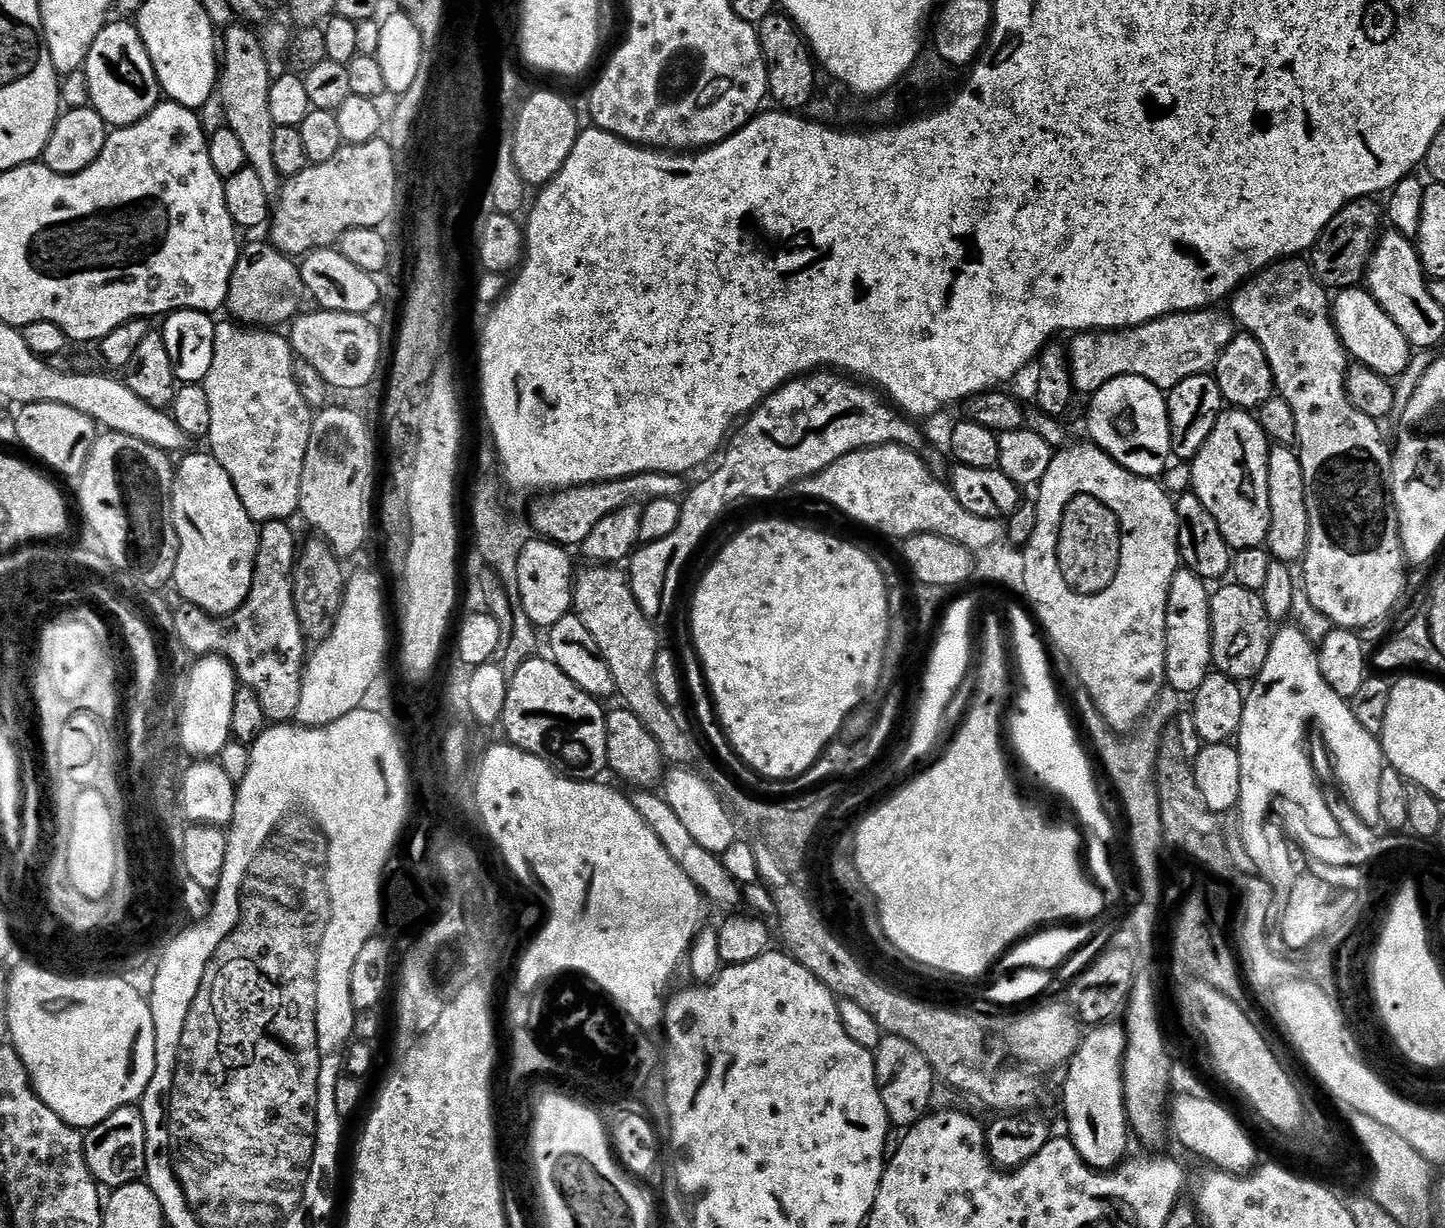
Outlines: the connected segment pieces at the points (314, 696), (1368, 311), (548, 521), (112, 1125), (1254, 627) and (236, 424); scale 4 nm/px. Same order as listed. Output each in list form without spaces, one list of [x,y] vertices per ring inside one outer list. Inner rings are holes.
[[[368,570],[351,573],[345,583],[343,604],[339,608],[334,630],[307,659],[295,721],[301,727],[321,728],[356,711],[366,690],[381,677],[387,646],[380,580]]]
[[[1367,287],[1342,288],[1331,301],[1332,322],[1340,336],[1349,357],[1357,364],[1365,364],[1370,370],[1389,378],[1398,378],[1406,371],[1412,361],[1414,349],[1408,343],[1406,334],[1398,330],[1394,318],[1382,310]]]
[[[639,472],[637,476],[624,476],[621,480],[605,480],[603,484],[581,484],[579,488],[562,488],[551,494],[540,494],[532,504],[530,521],[541,537],[561,546],[579,546],[610,514],[627,504],[649,500],[674,500],[686,492],[685,477],[674,472]]]
[[[136,1106],[119,1108],[114,1110],[114,1114],[110,1114],[110,1118],[98,1122],[98,1126],[87,1129],[84,1138],[84,1157],[97,1185],[105,1189],[108,1187],[108,1190],[115,1190],[127,1184],[137,1183],[145,1175],[148,1166],[143,1111]]]
[[[1234,582],[1215,589],[1210,602],[1212,611],[1212,662],[1215,671],[1237,682],[1251,681],[1260,675],[1272,649],[1274,623],[1267,616],[1261,593],[1246,590]]]
[[[231,323],[216,325],[214,363],[203,383],[206,398],[210,398],[207,447],[222,470],[230,474],[252,520],[287,522],[300,510],[302,470],[314,412],[294,378],[289,337],[279,336],[276,330]]]

